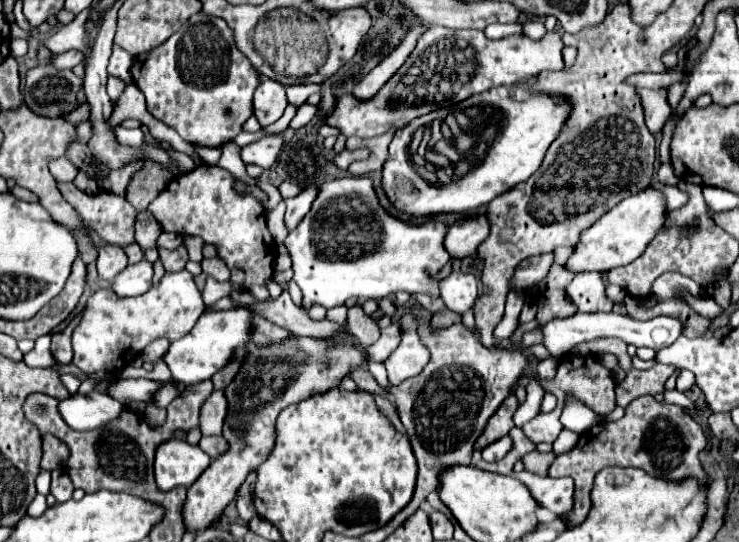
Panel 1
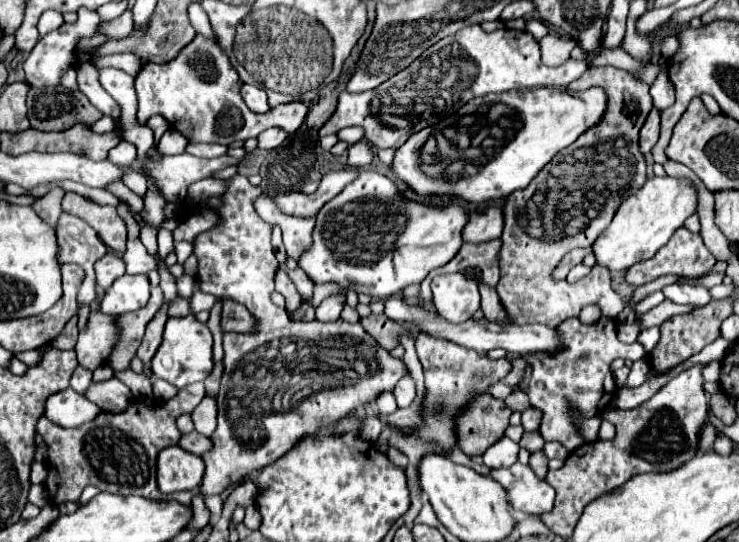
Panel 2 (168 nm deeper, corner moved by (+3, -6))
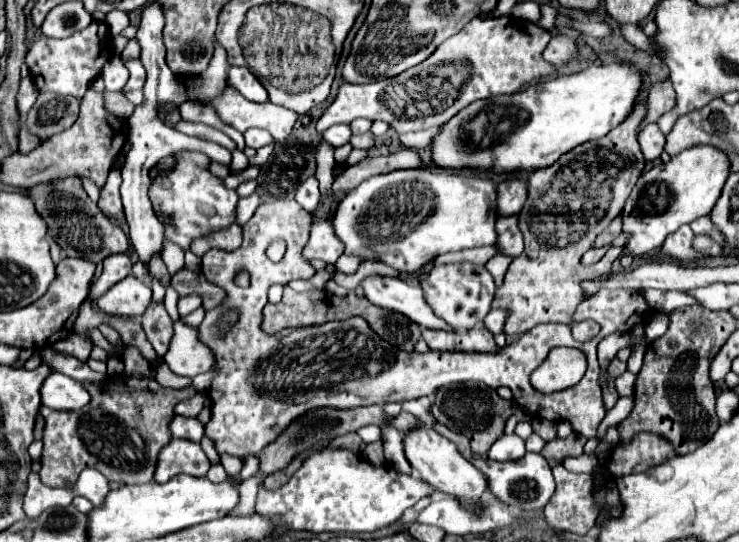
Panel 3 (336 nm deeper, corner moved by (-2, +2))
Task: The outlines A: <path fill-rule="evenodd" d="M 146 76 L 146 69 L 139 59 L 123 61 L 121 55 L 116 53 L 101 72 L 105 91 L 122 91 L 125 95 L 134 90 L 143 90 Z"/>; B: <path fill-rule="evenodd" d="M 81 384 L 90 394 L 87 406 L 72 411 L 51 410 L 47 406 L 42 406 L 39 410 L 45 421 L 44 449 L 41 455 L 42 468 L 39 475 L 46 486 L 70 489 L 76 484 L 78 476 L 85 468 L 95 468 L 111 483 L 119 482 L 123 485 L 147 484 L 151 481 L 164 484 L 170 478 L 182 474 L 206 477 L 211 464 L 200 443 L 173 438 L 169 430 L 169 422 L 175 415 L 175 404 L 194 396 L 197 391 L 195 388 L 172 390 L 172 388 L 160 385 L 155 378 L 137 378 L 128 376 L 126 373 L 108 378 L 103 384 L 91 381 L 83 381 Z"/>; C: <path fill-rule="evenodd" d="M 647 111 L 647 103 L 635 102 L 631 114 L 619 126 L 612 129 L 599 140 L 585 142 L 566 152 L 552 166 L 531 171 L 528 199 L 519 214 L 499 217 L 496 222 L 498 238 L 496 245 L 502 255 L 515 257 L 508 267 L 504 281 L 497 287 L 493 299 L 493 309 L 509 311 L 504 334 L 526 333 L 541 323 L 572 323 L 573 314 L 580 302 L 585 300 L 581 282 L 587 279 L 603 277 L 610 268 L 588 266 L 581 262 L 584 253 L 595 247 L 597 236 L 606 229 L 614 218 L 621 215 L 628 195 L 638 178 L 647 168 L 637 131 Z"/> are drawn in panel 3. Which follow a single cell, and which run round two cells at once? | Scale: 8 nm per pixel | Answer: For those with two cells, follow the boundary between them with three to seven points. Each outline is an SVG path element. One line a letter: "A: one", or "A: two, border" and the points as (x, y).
A: two, border (123, 61), (123, 65), (128, 70), (128, 78), (121, 90)
B: two, border (173, 438), (157, 454), (153, 480)
C: two, border (519, 214), (518, 227), (522, 233), (524, 246), (523, 250), (515, 257)

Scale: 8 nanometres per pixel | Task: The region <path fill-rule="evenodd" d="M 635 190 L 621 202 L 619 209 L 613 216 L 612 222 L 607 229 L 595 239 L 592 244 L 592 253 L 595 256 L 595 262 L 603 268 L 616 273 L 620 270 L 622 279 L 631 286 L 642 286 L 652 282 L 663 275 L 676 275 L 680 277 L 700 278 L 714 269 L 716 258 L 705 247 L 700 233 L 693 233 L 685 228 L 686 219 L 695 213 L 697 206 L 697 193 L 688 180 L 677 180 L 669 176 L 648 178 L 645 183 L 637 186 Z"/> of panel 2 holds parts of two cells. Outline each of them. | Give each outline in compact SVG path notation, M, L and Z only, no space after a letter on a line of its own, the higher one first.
M669 176L648 178L645 183L621 202L607 229L595 239L592 253L595 262L603 268L616 273L627 271L631 266L644 262L667 245L675 230L684 225L686 219L695 213L697 193L688 180L677 180Z
M685 225L680 226L675 230L673 236L666 246L655 253L651 258L644 262L634 264L627 271L622 272L622 279L631 286L642 286L649 282L652 282L656 278L663 275L676 275L680 277L700 278L705 274L708 274L711 269L714 269L716 264L716 258L705 247L702 236L700 233L693 233L685 228Z

